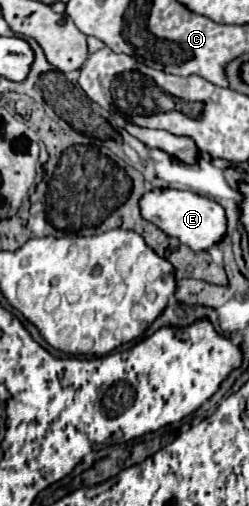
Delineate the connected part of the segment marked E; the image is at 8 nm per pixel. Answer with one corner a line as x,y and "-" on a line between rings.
172,187
146,191
140,197
140,213
146,221
154,223
170,237
180,239
184,245
188,245
194,251
210,249
226,233
226,215
224,215
222,205
218,205
216,201
212,201
208,197
196,195
192,191
180,191
180,189
172,189

